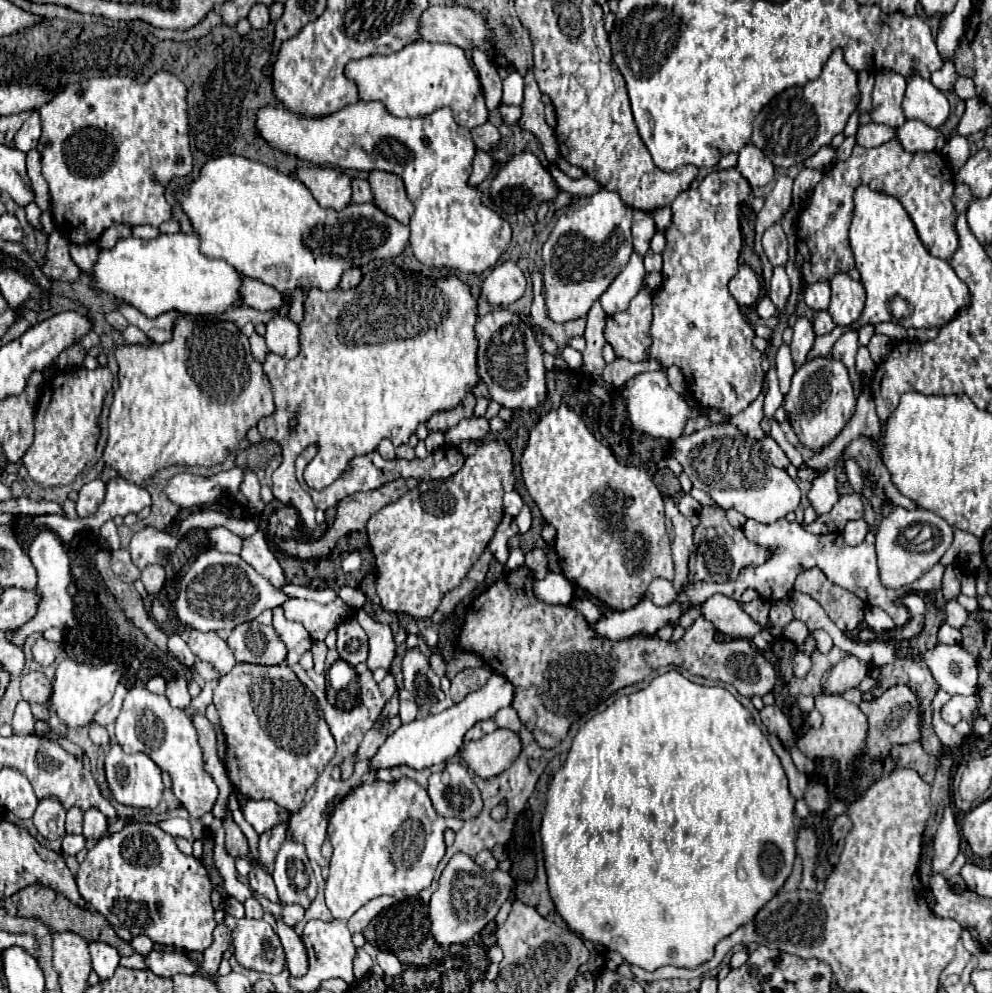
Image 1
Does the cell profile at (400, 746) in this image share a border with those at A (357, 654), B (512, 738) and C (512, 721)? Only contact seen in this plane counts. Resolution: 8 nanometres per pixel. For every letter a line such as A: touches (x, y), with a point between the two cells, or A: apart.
A: apart
B: touches (458, 750)
C: touches (501, 708)

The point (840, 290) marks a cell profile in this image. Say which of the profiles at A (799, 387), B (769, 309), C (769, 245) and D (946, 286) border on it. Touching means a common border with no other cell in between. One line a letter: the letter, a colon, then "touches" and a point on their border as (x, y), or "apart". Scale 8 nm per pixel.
A: apart
B: apart
C: apart
D: touches (864, 303)

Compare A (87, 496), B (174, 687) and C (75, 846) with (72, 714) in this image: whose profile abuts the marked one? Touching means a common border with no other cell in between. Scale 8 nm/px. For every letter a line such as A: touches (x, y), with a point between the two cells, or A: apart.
A: apart
B: apart
C: apart

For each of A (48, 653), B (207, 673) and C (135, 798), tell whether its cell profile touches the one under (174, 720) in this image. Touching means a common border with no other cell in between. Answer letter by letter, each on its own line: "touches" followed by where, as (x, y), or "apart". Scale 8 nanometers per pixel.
A: apart
B: apart
C: touches (144, 754)

